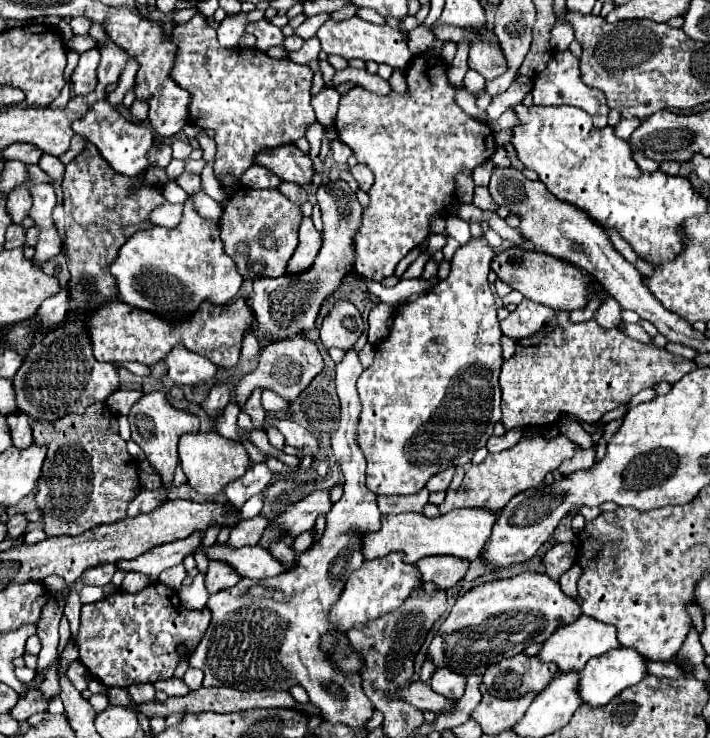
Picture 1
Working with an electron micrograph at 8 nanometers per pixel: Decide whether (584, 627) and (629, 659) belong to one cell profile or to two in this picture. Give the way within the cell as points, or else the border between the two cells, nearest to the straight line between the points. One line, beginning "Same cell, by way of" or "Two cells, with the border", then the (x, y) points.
Two cells, with the border (578, 673), (580, 673), (591, 658), (613, 651), (615, 648), (620, 648), (620, 646)

